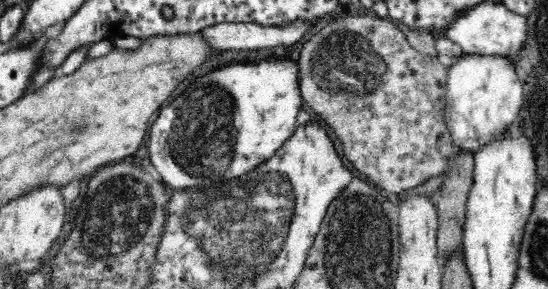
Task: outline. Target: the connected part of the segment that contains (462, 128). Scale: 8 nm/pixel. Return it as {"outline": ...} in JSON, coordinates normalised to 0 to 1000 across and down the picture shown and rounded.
{"outline":[[[856,183],[825,204],[814,277],[810,408],[828,502],[845,526],[863,533],[903,474],[911,474],[922,439],[945,415],[953,343],[953,284],[936,204]]]}

